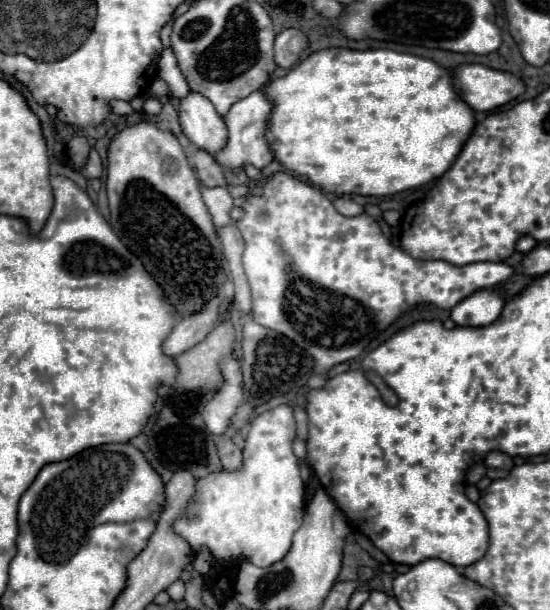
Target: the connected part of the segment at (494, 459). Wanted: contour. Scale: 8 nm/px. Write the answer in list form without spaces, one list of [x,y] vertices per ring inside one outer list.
[[[489,452],[487,458],[485,458],[485,466],[509,470],[509,468],[513,468],[513,458],[507,456],[507,454],[503,454],[503,452]]]

